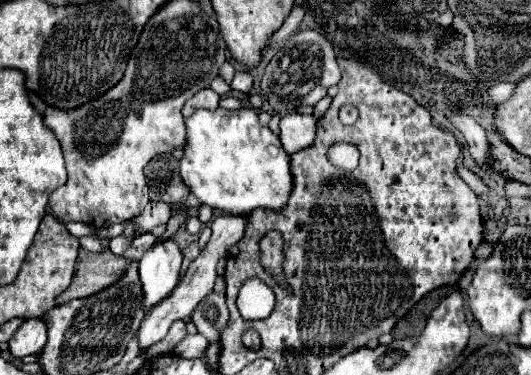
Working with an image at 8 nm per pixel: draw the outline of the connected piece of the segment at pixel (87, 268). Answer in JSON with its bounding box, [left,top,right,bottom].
[57,248,129,304]

